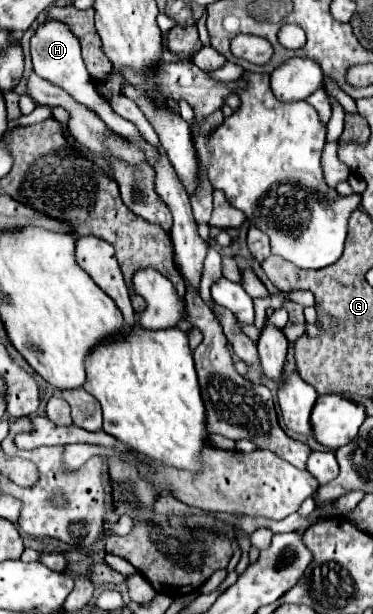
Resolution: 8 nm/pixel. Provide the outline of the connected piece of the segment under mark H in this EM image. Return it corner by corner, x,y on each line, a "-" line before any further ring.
48,19
48,21
44,21
42,25
38,25
38,29
34,31
34,35
32,35
32,39
30,39
30,53
32,53
34,71
36,71
42,79
48,79
50,83
62,87
62,89
68,91
76,101
80,101
80,103
88,105
90,109
94,109
96,113
100,113
102,119
104,119
116,133
132,139
134,143
136,143
136,139
138,139
138,145
142,145
142,149
146,151
148,163
150,163
152,167
156,165
156,155
154,155
156,151
152,151
152,145
148,145
148,141
142,139
142,135
138,133
138,129
136,129
130,121
126,121
126,119
122,119
120,115
116,115
116,113
112,111
110,103
96,93
96,87
94,87
90,75
88,75
86,67
84,67
82,57
80,57
80,43
78,43
76,35
72,33
72,29
70,29
66,23
56,21
56,19

